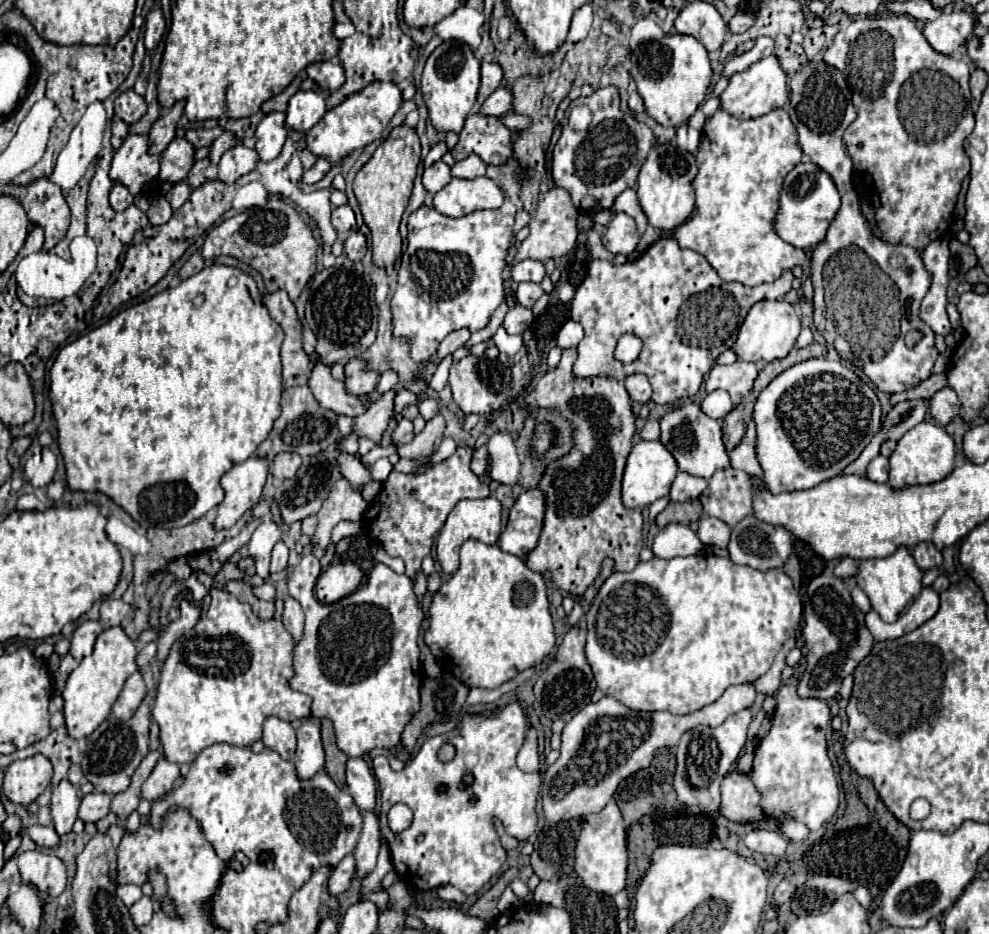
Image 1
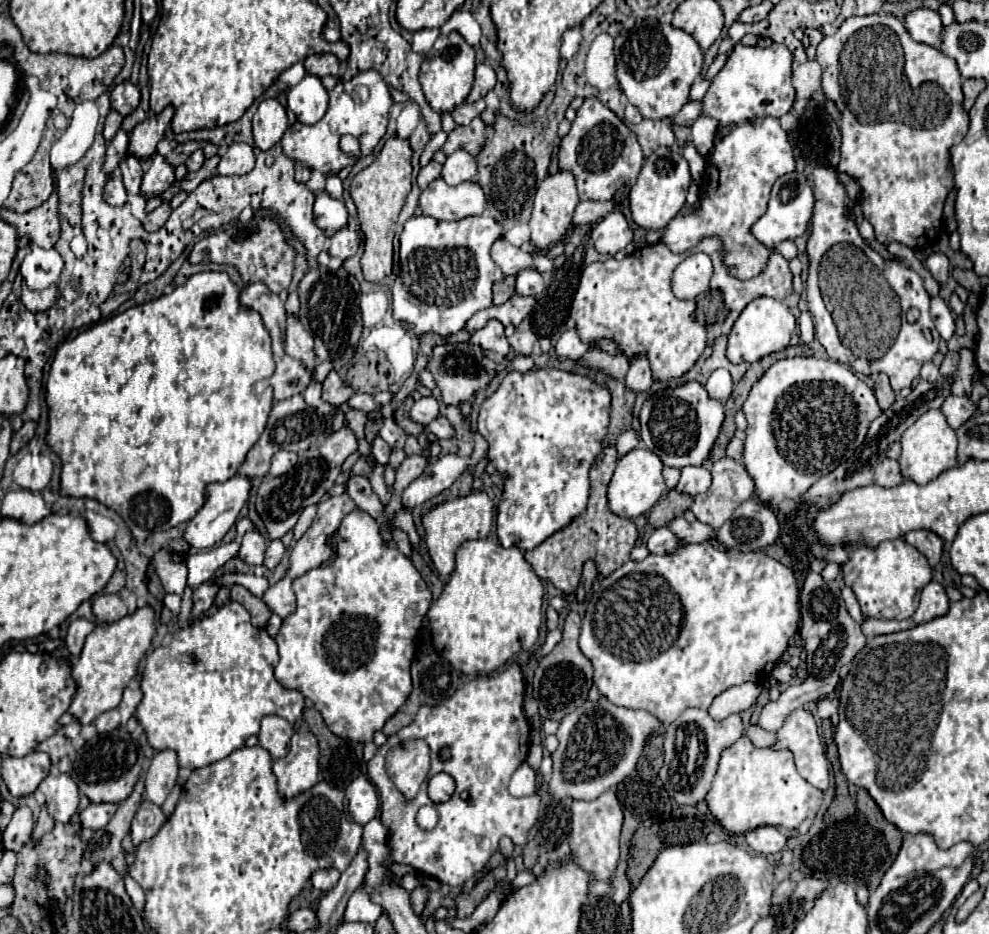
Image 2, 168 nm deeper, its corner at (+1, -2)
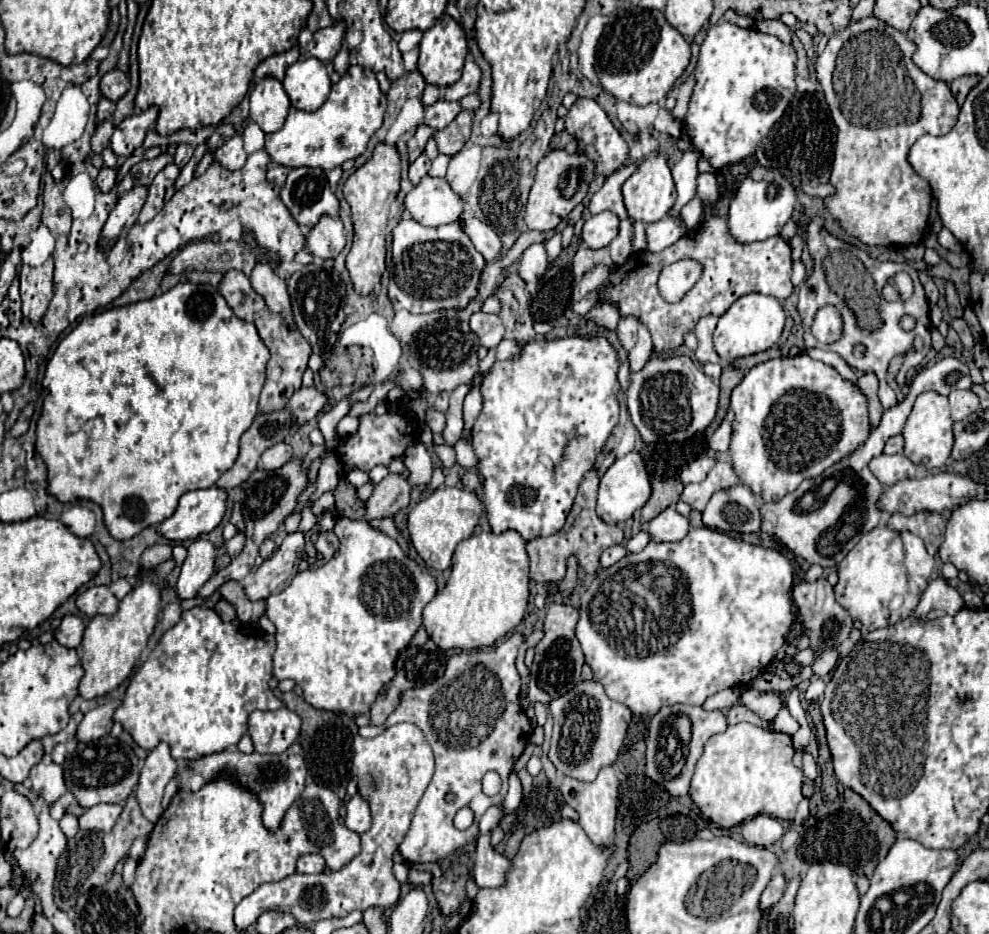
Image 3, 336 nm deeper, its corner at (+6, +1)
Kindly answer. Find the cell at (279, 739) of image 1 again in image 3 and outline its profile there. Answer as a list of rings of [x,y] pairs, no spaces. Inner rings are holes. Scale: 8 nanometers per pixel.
[[[279,708],[275,712],[255,710],[247,720],[247,734],[253,746],[261,754],[281,754],[299,736],[301,718],[289,708]]]

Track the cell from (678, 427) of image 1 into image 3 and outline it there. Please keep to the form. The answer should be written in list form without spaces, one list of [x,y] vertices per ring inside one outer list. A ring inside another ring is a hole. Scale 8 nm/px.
[[[689,356],[651,358],[639,372],[629,374],[627,410],[643,442],[681,442],[695,432],[705,430],[717,412],[719,384],[715,384],[701,366]]]

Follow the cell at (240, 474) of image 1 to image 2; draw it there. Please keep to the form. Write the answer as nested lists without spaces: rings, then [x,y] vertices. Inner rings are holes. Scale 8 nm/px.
[[[236,473],[234,477],[230,477],[224,483],[210,485],[208,487],[208,501],[196,513],[196,517],[190,519],[186,525],[186,541],[190,541],[190,545],[194,545],[198,549],[210,549],[216,543],[220,543],[222,537],[228,533],[228,529],[236,523],[242,507],[246,505],[248,495],[250,495],[250,487],[252,487],[250,477],[244,477],[240,473]]]

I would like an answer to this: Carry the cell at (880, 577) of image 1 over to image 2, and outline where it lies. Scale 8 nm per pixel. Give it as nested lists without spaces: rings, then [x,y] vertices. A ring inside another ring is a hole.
[[[904,539],[882,541],[878,549],[854,549],[848,563],[842,565],[842,573],[846,587],[850,587],[858,597],[864,617],[898,621],[914,613],[922,587],[932,579],[926,557],[922,557],[922,553],[918,553],[912,545],[906,545]]]

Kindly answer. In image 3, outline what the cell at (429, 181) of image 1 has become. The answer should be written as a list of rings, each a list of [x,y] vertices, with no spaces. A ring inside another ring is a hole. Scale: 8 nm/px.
[[[421,154],[421,156],[409,166],[409,180],[411,180],[413,184],[419,184],[419,180],[429,172],[429,166],[431,166],[431,160],[429,160],[425,154]]]

